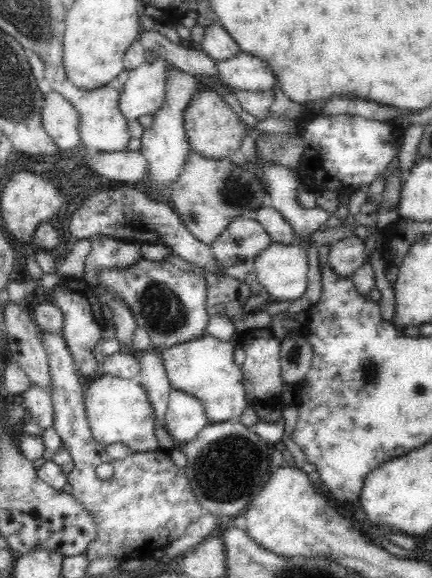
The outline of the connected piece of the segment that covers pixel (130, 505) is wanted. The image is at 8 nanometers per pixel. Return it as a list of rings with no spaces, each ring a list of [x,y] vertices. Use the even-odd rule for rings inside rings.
[[[41,330],[40,335],[44,350],[48,355],[48,367],[50,367],[50,379],[52,379],[50,398],[53,408],[53,428],[60,435],[62,447],[72,455],[72,472],[66,474],[66,480],[72,486],[71,495],[92,515],[96,523],[96,531],[98,531],[96,540],[92,540],[90,546],[84,550],[86,559],[90,562],[95,558],[109,556],[127,561],[132,558],[146,559],[157,555],[173,540],[180,538],[189,524],[204,514],[202,505],[193,493],[186,476],[185,467],[174,465],[169,452],[161,449],[133,453],[128,458],[114,462],[112,457],[106,453],[106,446],[101,445],[92,437],[85,411],[84,388],[80,384],[80,376],[78,376],[64,335]],[[103,462],[114,463],[111,479],[102,480],[96,475],[96,468]]]

